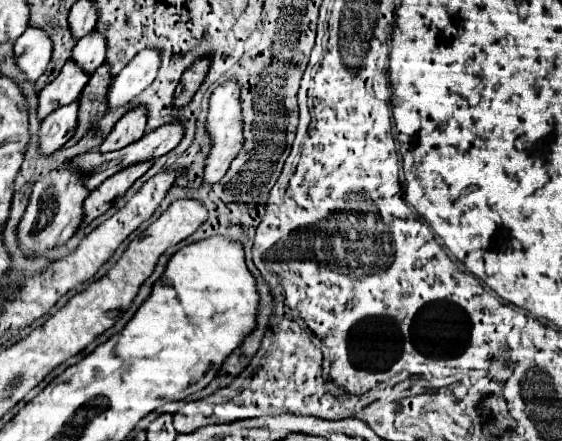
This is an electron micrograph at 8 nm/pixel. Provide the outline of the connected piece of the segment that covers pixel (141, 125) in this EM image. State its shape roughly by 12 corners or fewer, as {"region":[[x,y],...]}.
{"region":[[128,110],[106,136],[100,152],[120,150],[146,134],[148,110]]}

